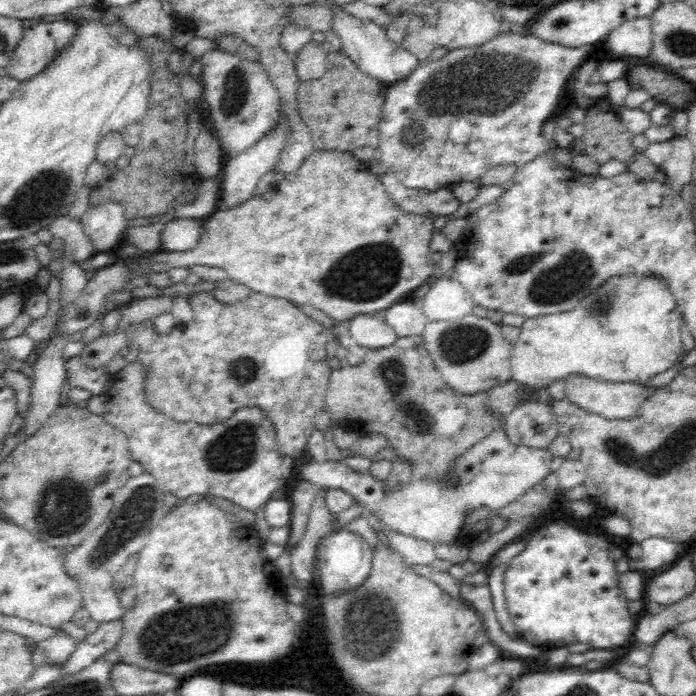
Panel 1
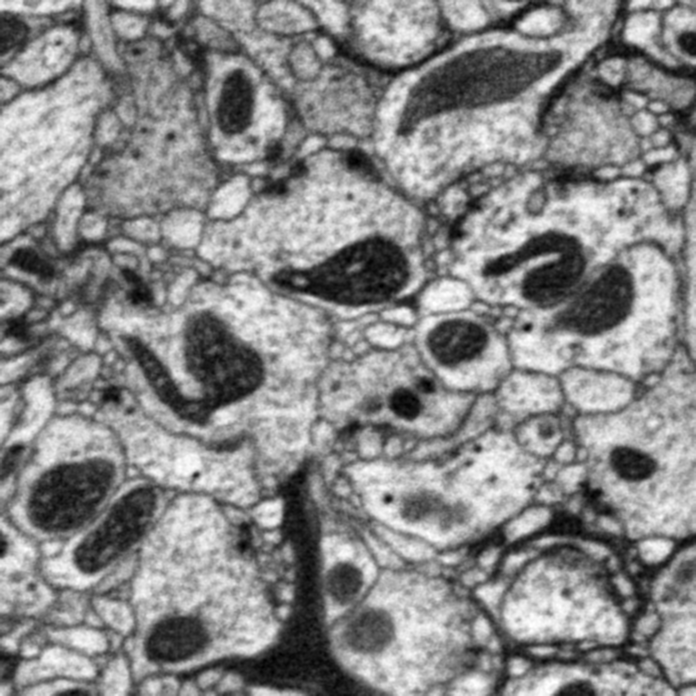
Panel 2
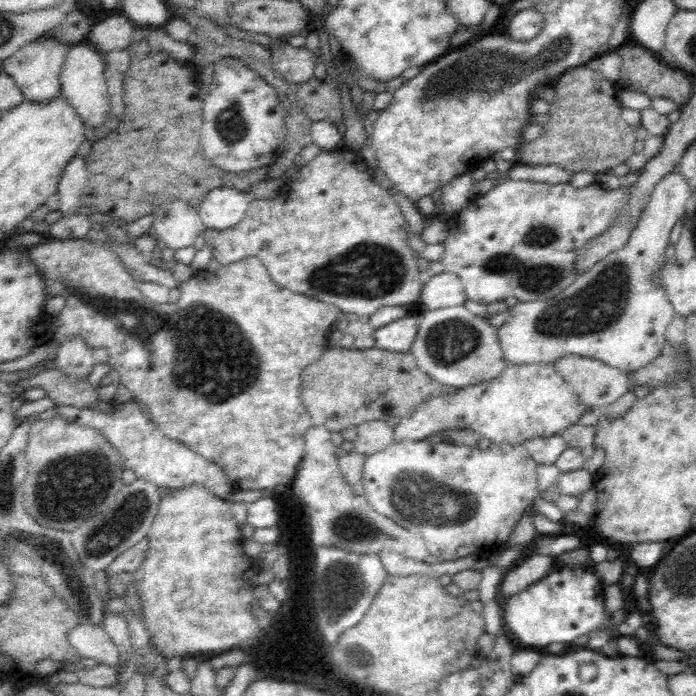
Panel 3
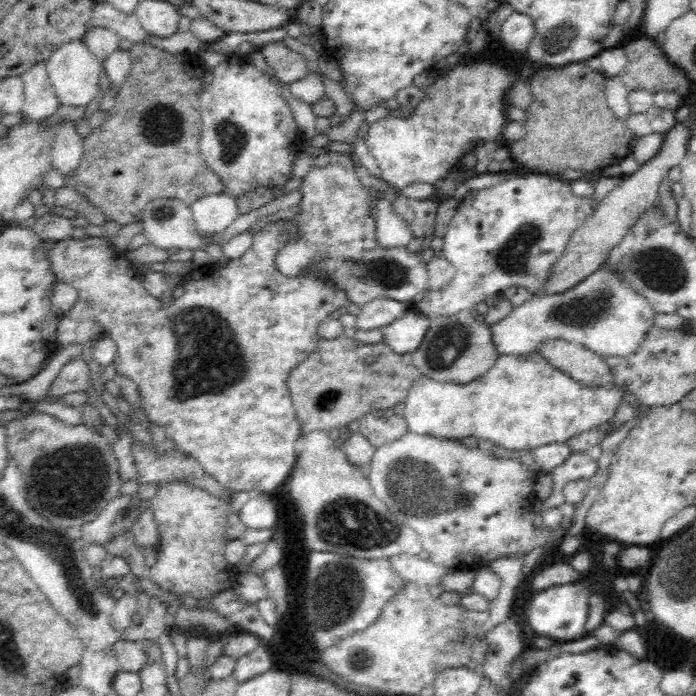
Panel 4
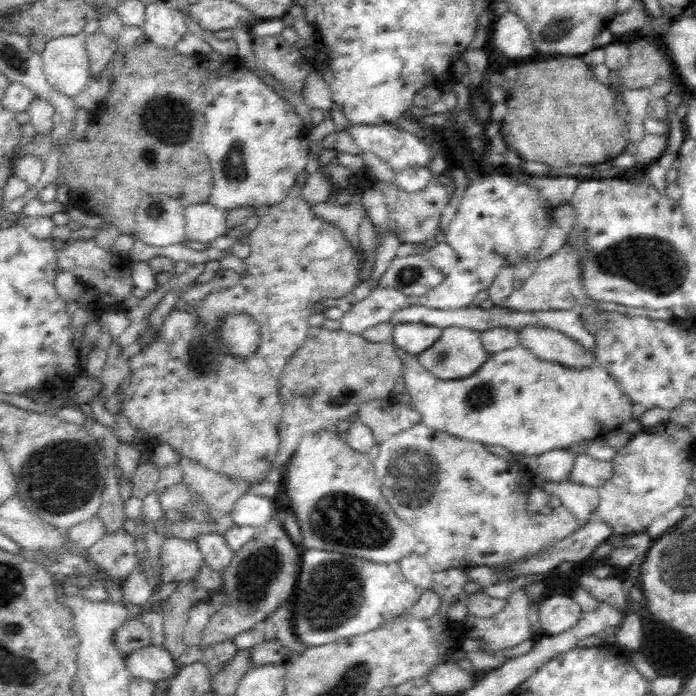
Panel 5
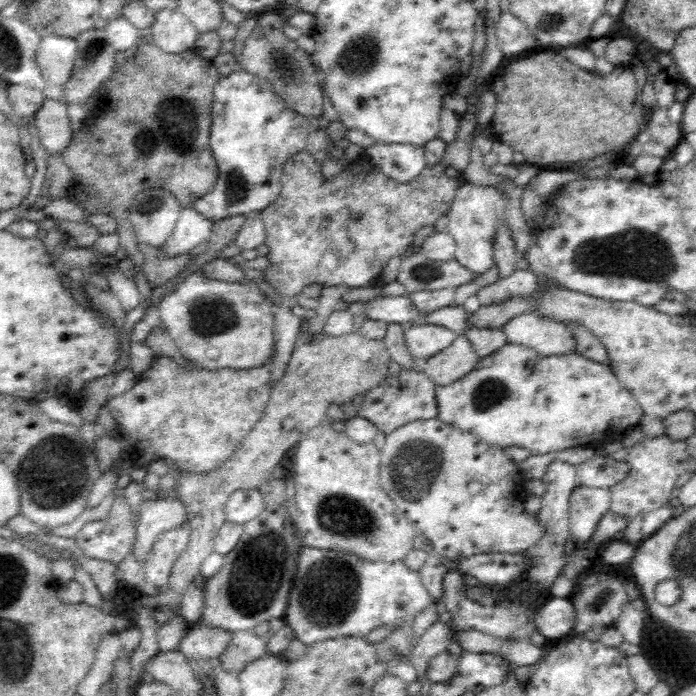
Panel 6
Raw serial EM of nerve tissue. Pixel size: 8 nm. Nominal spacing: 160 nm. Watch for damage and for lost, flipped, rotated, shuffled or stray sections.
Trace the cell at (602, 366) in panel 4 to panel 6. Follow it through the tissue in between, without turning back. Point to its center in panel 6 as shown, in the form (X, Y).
(549, 338)

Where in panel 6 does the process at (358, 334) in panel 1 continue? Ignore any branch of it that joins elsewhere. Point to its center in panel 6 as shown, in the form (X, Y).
(424, 341)

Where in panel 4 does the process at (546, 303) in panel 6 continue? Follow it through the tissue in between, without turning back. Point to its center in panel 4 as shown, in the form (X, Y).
(671, 363)

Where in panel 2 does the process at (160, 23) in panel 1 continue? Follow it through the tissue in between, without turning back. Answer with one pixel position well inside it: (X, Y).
(128, 26)

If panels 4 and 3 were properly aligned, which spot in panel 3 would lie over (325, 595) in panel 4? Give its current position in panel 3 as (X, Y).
(325, 595)

